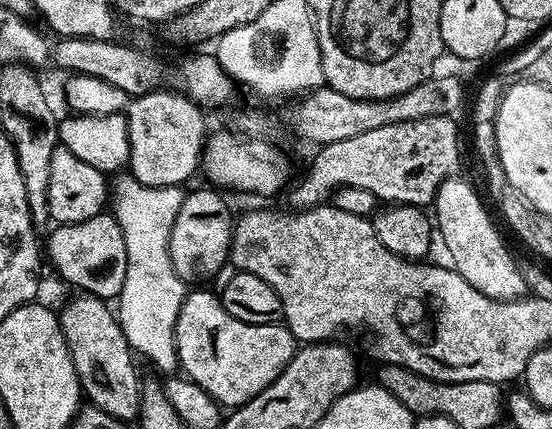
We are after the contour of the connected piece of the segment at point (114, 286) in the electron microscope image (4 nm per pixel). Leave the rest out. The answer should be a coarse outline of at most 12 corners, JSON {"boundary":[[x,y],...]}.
{"boundary":[[113,214],[60,223],[44,255],[74,289],[117,300],[128,253]]}

